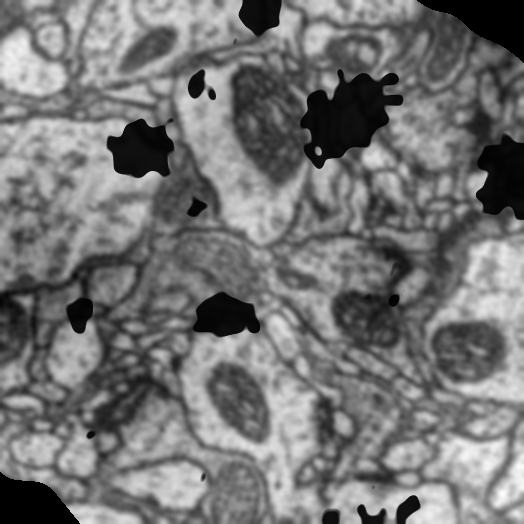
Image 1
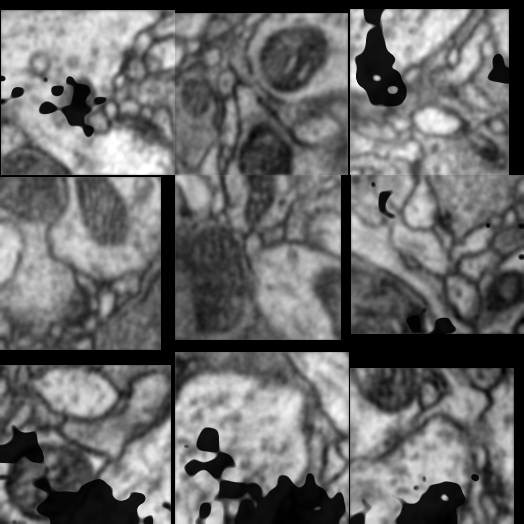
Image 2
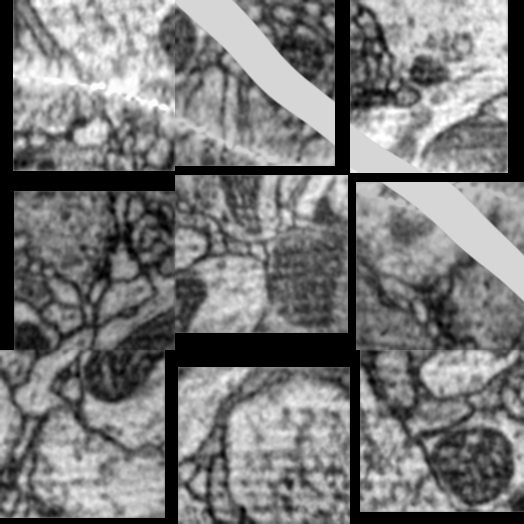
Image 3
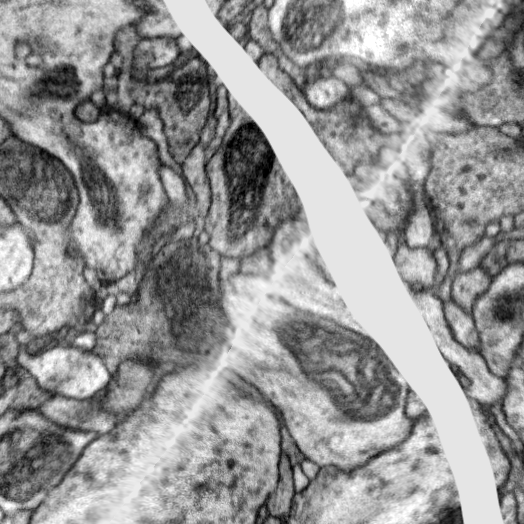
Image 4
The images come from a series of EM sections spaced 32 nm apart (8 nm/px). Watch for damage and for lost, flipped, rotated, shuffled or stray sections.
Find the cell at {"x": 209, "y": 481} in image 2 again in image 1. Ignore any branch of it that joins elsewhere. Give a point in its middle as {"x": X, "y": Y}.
{"x": 27, "y": 194}

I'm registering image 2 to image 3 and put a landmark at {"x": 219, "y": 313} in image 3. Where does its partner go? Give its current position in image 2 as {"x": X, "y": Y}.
{"x": 299, "y": 310}

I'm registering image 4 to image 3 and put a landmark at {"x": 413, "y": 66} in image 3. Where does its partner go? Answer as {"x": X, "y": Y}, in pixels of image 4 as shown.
{"x": 77, "y": 76}

